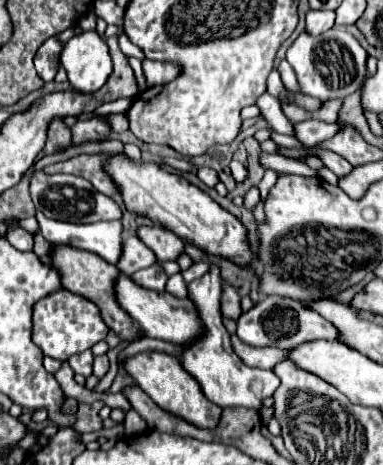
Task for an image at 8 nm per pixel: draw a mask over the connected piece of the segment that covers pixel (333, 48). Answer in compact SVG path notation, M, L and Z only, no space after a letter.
M331 28L327 34L313 38L309 34L301 34L293 46L287 50L287 62L297 74L297 82L303 94L325 100L345 98L357 92L367 74L367 52L361 44L345 30L345 28Z

